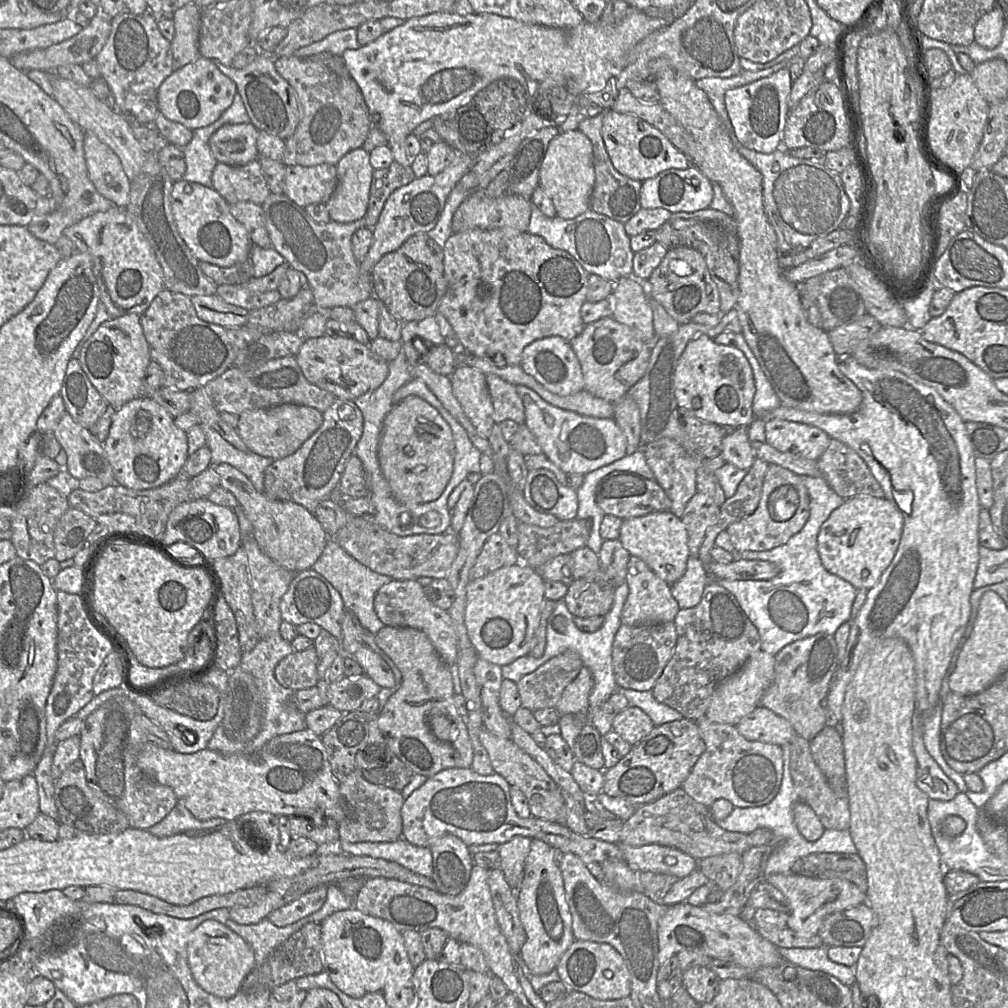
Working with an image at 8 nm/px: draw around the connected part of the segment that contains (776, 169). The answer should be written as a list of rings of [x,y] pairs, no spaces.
[[[784,60],[768,69],[758,71],[742,69],[738,75],[729,78],[706,77],[695,80],[696,86],[707,94],[735,148],[762,175],[763,207],[776,234],[778,253],[790,253],[805,248],[812,241],[839,229],[850,209],[850,200],[844,190],[840,173],[826,167],[823,161],[796,158],[788,150],[781,149],[769,154],[760,153],[743,146],[735,136],[725,107],[726,91],[768,77],[782,68],[788,68],[789,61]]]

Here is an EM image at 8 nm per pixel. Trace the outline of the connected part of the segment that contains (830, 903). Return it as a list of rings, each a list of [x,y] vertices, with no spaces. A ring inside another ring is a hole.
[[[787,873],[769,875],[765,881],[777,888],[787,899],[791,908],[787,928],[801,937],[818,934],[823,920],[828,915],[866,903],[866,893],[845,879],[815,879]]]

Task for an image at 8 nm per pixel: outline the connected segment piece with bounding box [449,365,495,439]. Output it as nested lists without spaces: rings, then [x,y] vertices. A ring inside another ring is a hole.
[[[457,365],[449,377],[453,394],[465,415],[477,433],[487,439],[495,422],[485,374],[465,365]]]

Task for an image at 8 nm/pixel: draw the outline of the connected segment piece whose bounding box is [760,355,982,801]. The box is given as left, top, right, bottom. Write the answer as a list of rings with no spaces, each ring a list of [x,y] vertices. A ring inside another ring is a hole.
[[[852,355],[839,356],[839,369],[840,371],[850,379],[861,391],[862,401],[858,409],[850,414],[823,414],[812,411],[799,410],[795,408],[786,407],[783,405],[778,406],[772,411],[766,413],[765,416],[760,417],[761,419],[768,421],[770,419],[784,419],[795,422],[801,422],[820,428],[826,432],[830,438],[837,439],[848,447],[853,449],[867,464],[870,471],[876,480],[880,483],[884,497],[890,500],[901,512],[904,514],[904,525],[900,539],[899,546],[896,554],[891,561],[890,565],[881,575],[878,583],[867,591],[867,596],[864,604],[859,610],[857,616],[853,620],[850,635],[847,642],[847,647],[843,655],[843,661],[841,666],[836,671],[834,680],[831,683],[829,693],[827,695],[827,710],[828,710],[828,721],[831,723],[838,723],[842,717],[842,704],[844,701],[844,695],[846,688],[861,661],[863,656],[870,651],[879,641],[886,638],[900,638],[904,640],[914,658],[915,663],[915,674],[916,674],[916,696],[915,696],[915,713],[914,713],[914,729],[913,729],[913,751],[917,761],[917,787],[926,794],[929,801],[950,801],[953,800],[960,791],[956,784],[944,773],[941,767],[933,759],[933,757],[927,751],[924,740],[923,740],[923,723],[925,718],[935,709],[943,696],[951,692],[948,689],[948,676],[950,674],[950,667],[954,657],[954,653],[964,636],[967,624],[971,616],[971,603],[970,596],[974,588],[974,579],[977,572],[979,562],[979,536],[978,536],[978,525],[979,525],[979,514],[982,506],[979,502],[979,496],[976,487],[976,472],[975,472],[975,459],[972,444],[968,437],[965,428],[965,422],[956,412],[956,410],[946,402],[938,392],[928,386],[916,382],[912,378],[894,369],[871,369],[867,368],[856,361]]]

